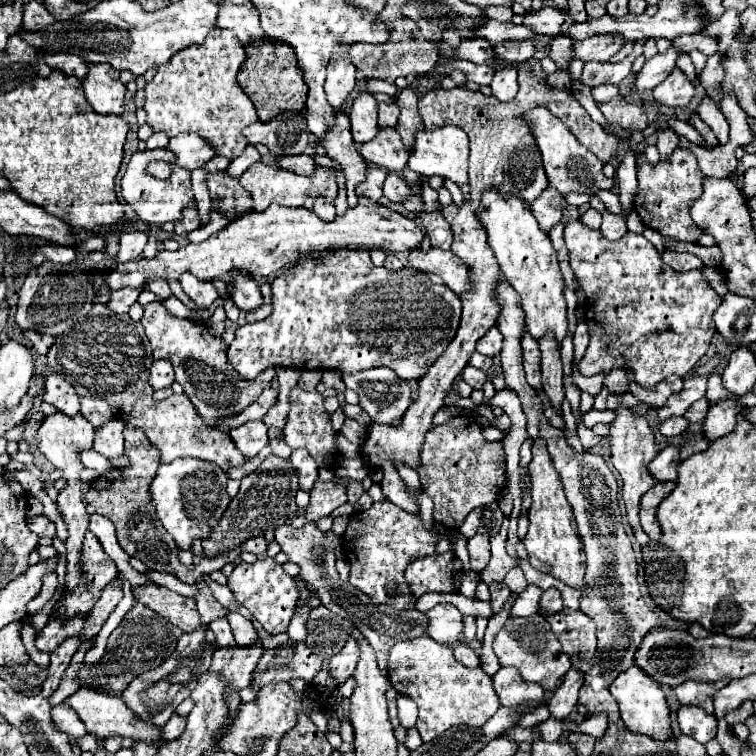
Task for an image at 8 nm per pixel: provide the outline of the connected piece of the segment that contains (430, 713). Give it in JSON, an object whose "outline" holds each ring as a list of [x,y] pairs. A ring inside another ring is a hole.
{"outline":[[[420,636],[418,640],[392,646],[388,658],[388,674],[392,688],[416,702],[416,728],[424,742],[434,740],[444,730],[458,724],[482,726],[500,708],[498,696],[492,688],[492,678],[482,668],[466,668],[460,664],[454,658],[452,648],[434,642],[430,636]]]}

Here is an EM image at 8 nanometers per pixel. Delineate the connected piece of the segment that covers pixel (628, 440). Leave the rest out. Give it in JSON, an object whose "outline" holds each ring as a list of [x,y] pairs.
{"outline":[[[616,406],[614,408],[614,420],[610,422],[610,452],[612,452],[612,464],[622,476],[622,498],[626,504],[626,514],[630,520],[630,526],[636,530],[640,528],[638,510],[640,510],[640,498],[642,492],[648,492],[654,486],[654,478],[648,474],[650,460],[658,454],[658,446],[654,444],[654,434],[646,422],[644,416],[638,416],[628,406]]]}

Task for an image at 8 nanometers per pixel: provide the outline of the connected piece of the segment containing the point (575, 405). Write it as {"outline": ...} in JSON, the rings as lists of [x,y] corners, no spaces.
{"outline":[[[570,376],[564,378],[564,386],[566,386],[566,392],[568,392],[566,398],[568,398],[570,406],[572,406],[572,412],[576,412],[578,416],[582,416],[582,410],[580,410],[580,390],[574,386],[574,382],[572,382]]]}

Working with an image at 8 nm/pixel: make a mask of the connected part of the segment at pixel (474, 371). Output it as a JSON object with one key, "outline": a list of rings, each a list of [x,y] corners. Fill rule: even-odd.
{"outline":[[[468,364],[468,366],[462,370],[462,380],[464,380],[466,384],[470,384],[472,388],[482,388],[484,382],[488,380],[488,376],[486,376],[484,370],[478,370],[478,368],[474,368],[474,366]]]}

